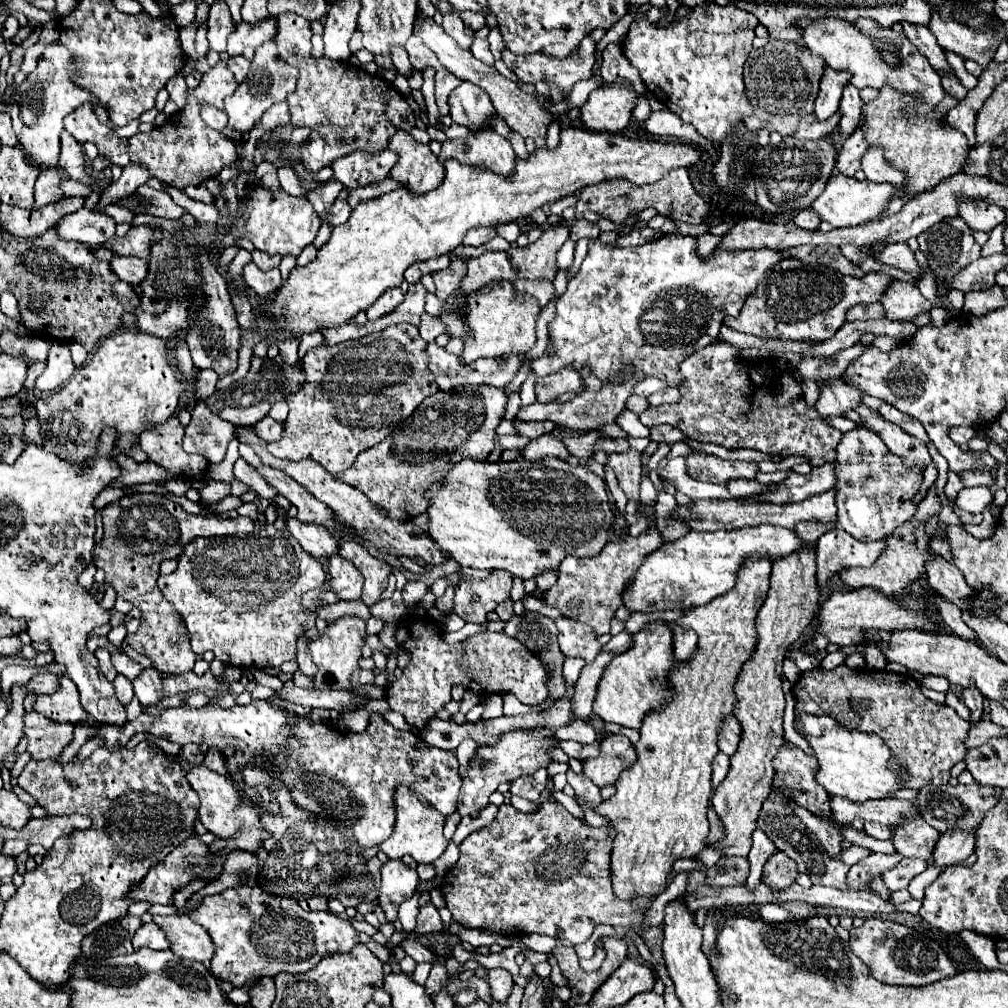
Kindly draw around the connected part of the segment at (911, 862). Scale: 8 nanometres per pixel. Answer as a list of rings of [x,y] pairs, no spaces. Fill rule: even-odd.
[[[904,857],[894,869],[890,869],[890,871],[886,871],[886,873],[882,875],[882,881],[884,881],[886,887],[892,889],[892,891],[906,889],[908,883],[910,883],[916,875],[920,875],[922,871],[926,871],[926,869],[928,869],[928,863],[926,863],[926,861],[922,861],[922,859],[906,859],[906,857]]]

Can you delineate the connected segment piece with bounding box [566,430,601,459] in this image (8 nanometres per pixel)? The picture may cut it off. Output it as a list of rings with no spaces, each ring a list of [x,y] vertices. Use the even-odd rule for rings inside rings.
[[[593,430],[582,437],[572,437],[570,441],[566,441],[566,445],[568,445],[568,449],[572,449],[574,457],[588,459],[588,457],[592,457],[594,445],[600,436],[599,430]]]

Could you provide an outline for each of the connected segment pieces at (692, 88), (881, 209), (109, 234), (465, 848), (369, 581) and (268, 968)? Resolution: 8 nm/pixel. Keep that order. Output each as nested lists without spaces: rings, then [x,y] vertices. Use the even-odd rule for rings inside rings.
[[[706,3],[704,7],[696,5],[690,15],[686,17],[674,17],[668,25],[658,25],[646,19],[646,13],[640,13],[634,17],[630,31],[622,43],[622,53],[624,57],[640,71],[640,77],[646,85],[646,89],[666,105],[672,113],[676,113],[684,123],[690,123],[696,127],[696,131],[706,137],[712,143],[722,143],[724,137],[746,117],[754,113],[754,107],[746,97],[746,87],[742,81],[742,65],[748,59],[748,53],[752,49],[752,39],[756,37],[754,29],[758,25],[758,19],[750,15],[748,11],[742,11],[734,5],[728,7],[718,7]],[[704,31],[710,33],[720,33],[720,35],[732,35],[734,37],[734,47],[700,47],[700,33]]]
[[[832,175],[826,183],[824,193],[810,205],[822,221],[828,221],[832,227],[856,227],[866,221],[872,221],[888,211],[890,201],[894,199],[896,187],[890,183],[872,183],[872,181],[858,181],[846,175]]]
[[[82,207],[76,213],[62,217],[54,229],[62,239],[74,239],[90,247],[100,247],[114,237],[116,221],[104,213]]]
[[[548,797],[540,811],[538,813],[520,813],[518,809],[514,809],[512,805],[502,805],[496,819],[470,833],[462,845],[460,845],[460,859],[456,861],[456,865],[446,873],[446,877],[442,879],[442,893],[444,893],[444,901],[446,901],[446,907],[450,909],[454,921],[460,921],[464,923],[468,929],[486,929],[486,931],[496,931],[496,933],[506,933],[508,937],[522,937],[522,935],[530,935],[530,933],[540,933],[540,935],[548,935],[548,937],[560,937],[560,939],[568,939],[570,943],[578,945],[578,943],[584,943],[596,925],[600,923],[608,923],[608,925],[624,925],[624,927],[632,927],[632,929],[638,929],[640,923],[644,921],[644,915],[638,915],[634,913],[634,905],[628,905],[626,901],[618,901],[612,893],[612,887],[610,887],[610,851],[612,851],[612,837],[608,835],[608,827],[592,827],[588,823],[584,823],[582,819],[574,817],[572,813],[568,813],[554,797]]]
[[[342,543],[340,549],[342,549],[340,557],[352,561],[360,569],[360,573],[364,575],[362,601],[366,601],[368,605],[378,603],[380,601],[380,595],[384,593],[382,583],[388,579],[388,575],[392,575],[392,567],[386,561],[370,555],[358,543]]]
[[[248,885],[238,889],[226,889],[218,895],[208,895],[200,901],[196,909],[190,909],[186,915],[194,923],[202,925],[212,937],[212,943],[216,947],[216,953],[210,961],[212,975],[216,979],[230,981],[234,987],[242,987],[250,979],[258,979],[258,977],[276,977],[282,971],[306,973],[308,969],[318,965],[322,957],[334,953],[348,953],[354,945],[360,943],[358,933],[348,919],[340,919],[338,915],[330,915],[326,911],[304,911],[294,897],[270,895],[260,887],[248,887]]]

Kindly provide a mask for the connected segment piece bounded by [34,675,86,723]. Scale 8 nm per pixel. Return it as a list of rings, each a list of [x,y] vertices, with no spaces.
[[[60,675],[60,687],[52,695],[36,695],[34,711],[44,714],[55,721],[76,723],[86,718],[86,711],[78,699],[78,687],[66,677]]]

